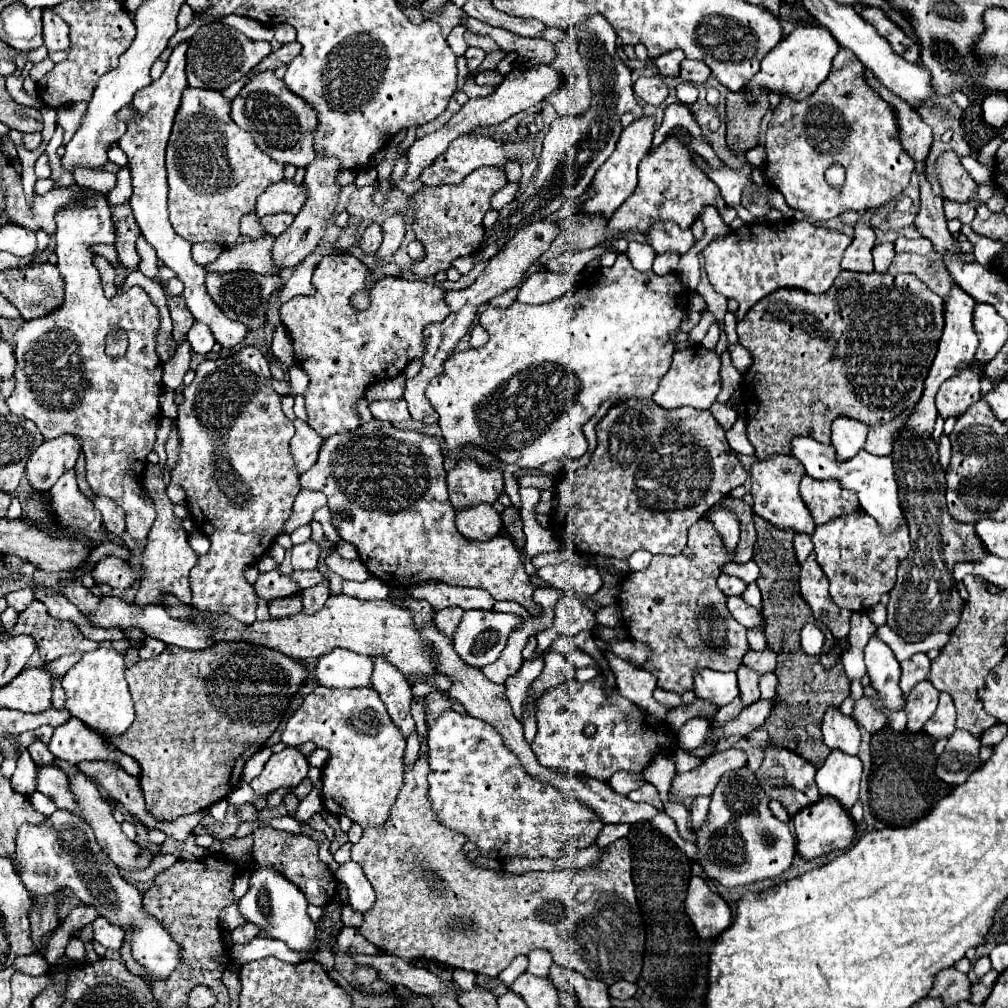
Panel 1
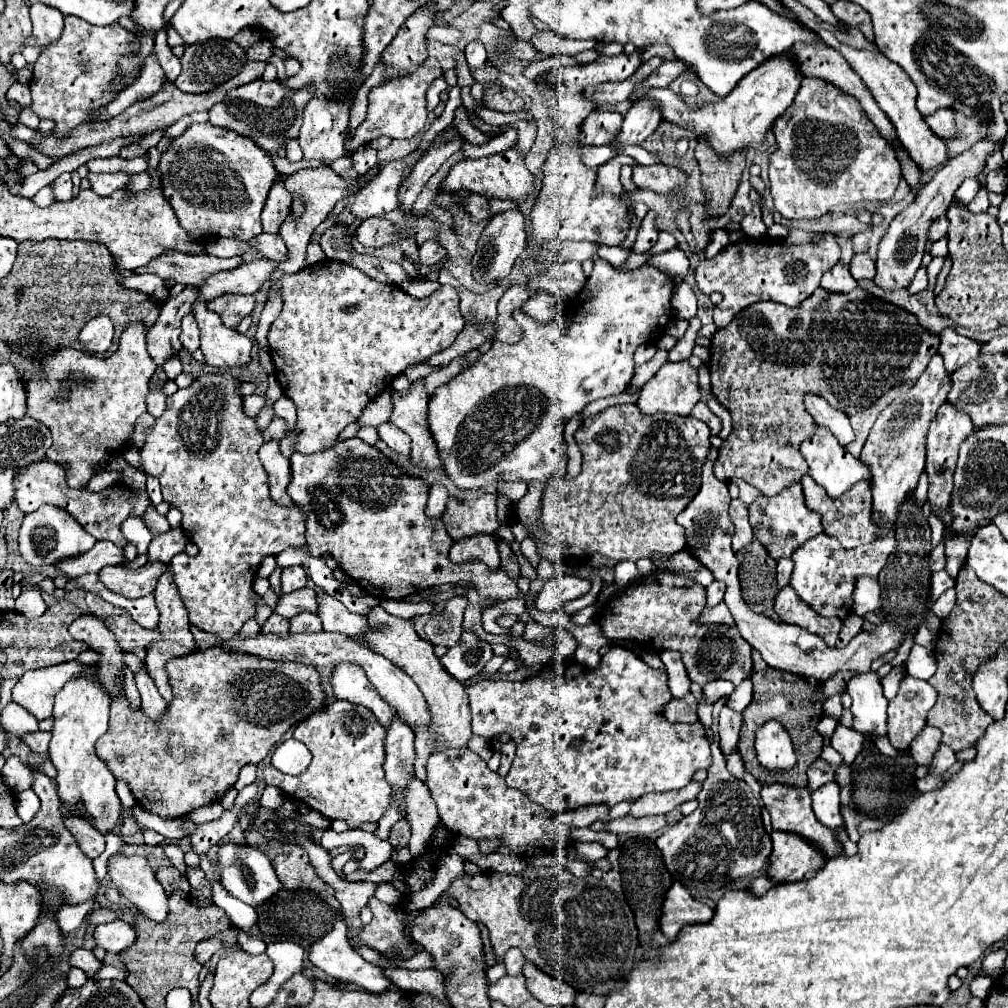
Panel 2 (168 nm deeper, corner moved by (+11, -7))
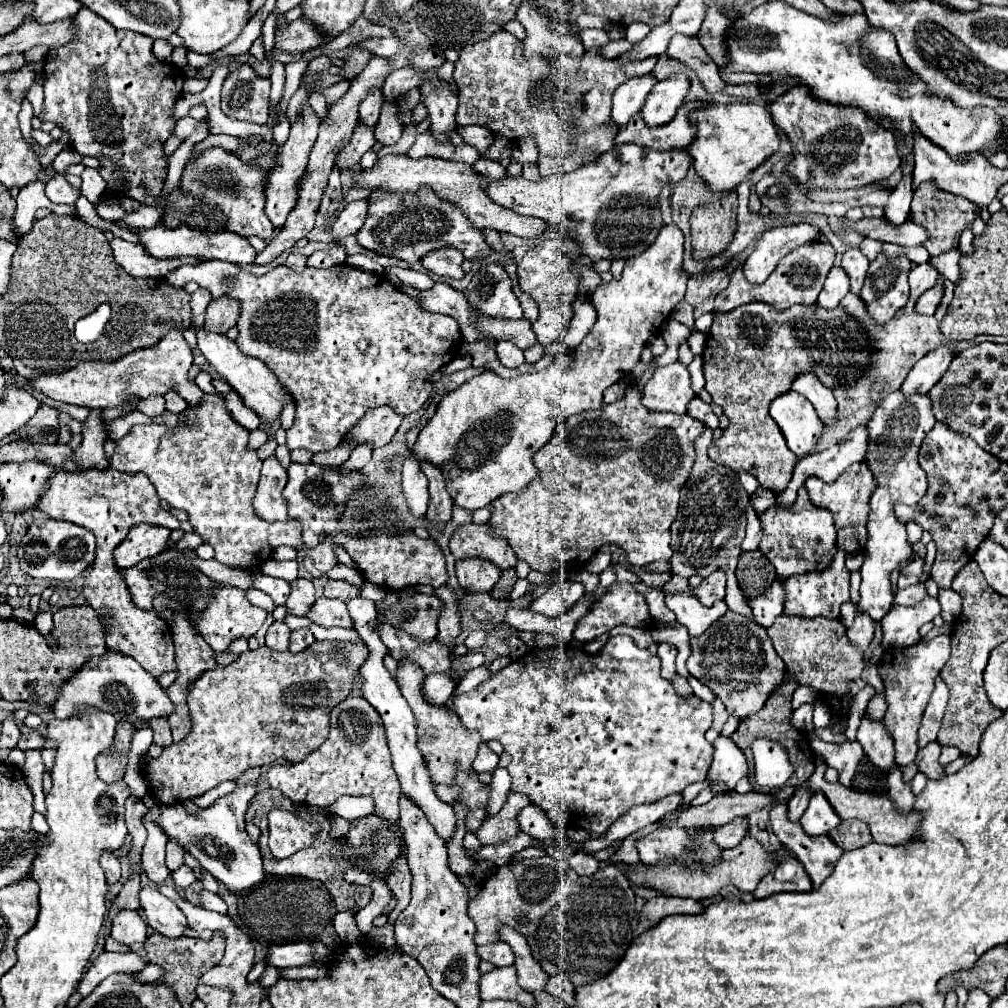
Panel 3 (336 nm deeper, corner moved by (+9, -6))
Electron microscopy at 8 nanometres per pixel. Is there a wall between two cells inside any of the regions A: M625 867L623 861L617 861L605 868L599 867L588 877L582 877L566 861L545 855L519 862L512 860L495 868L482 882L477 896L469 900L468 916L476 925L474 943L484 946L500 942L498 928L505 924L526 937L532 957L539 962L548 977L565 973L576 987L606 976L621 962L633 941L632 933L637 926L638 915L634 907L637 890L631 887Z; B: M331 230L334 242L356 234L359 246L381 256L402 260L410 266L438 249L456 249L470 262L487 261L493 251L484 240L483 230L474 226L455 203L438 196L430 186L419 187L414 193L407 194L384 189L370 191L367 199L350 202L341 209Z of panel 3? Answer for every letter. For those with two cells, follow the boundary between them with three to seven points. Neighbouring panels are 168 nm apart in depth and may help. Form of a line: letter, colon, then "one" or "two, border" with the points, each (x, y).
A: one
B: two, border (367, 199), (365, 219), (357, 233)

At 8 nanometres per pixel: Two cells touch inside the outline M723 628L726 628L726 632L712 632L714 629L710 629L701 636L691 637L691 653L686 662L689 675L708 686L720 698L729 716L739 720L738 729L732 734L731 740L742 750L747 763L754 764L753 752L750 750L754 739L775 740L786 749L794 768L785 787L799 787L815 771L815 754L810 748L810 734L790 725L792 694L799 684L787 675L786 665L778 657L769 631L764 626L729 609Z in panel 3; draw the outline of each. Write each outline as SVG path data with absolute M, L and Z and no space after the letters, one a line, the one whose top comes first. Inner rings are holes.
M732 610L726 613L726 632L704 631L701 636L691 637L691 653L686 662L689 675L708 686L720 698L730 717L745 721L763 708L787 677L786 665L774 649L764 626L748 620Z
M787 675L783 681L781 689L778 689L774 694L771 694L766 704L760 709L757 714L745 718L745 721L739 722L738 729L732 734L731 740L739 750L742 750L744 757L748 764L752 762L752 750L750 750L752 741L757 738L769 738L781 743L783 748L788 753L788 759L794 768L792 777L788 779L785 787L793 786L799 787L803 785L807 778L810 778L815 771L815 754L810 748L809 733L801 730L796 730L790 725L790 715L792 715L793 708L791 708L792 694L798 688L799 684L795 682L793 677Z

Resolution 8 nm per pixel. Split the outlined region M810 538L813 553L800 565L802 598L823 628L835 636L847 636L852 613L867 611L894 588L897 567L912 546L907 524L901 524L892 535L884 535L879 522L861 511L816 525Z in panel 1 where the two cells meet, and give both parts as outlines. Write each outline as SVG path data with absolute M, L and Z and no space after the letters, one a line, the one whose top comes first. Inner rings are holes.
M864 511L816 525L810 538L817 564L829 580L831 600L851 613L867 611L880 602L883 594L891 592L897 567L912 546L907 524L901 524L892 535L884 535L879 522Z
M814 553L800 565L799 586L802 598L811 608L816 621L835 636L847 636L852 613L839 608L831 600L829 580L817 564Z

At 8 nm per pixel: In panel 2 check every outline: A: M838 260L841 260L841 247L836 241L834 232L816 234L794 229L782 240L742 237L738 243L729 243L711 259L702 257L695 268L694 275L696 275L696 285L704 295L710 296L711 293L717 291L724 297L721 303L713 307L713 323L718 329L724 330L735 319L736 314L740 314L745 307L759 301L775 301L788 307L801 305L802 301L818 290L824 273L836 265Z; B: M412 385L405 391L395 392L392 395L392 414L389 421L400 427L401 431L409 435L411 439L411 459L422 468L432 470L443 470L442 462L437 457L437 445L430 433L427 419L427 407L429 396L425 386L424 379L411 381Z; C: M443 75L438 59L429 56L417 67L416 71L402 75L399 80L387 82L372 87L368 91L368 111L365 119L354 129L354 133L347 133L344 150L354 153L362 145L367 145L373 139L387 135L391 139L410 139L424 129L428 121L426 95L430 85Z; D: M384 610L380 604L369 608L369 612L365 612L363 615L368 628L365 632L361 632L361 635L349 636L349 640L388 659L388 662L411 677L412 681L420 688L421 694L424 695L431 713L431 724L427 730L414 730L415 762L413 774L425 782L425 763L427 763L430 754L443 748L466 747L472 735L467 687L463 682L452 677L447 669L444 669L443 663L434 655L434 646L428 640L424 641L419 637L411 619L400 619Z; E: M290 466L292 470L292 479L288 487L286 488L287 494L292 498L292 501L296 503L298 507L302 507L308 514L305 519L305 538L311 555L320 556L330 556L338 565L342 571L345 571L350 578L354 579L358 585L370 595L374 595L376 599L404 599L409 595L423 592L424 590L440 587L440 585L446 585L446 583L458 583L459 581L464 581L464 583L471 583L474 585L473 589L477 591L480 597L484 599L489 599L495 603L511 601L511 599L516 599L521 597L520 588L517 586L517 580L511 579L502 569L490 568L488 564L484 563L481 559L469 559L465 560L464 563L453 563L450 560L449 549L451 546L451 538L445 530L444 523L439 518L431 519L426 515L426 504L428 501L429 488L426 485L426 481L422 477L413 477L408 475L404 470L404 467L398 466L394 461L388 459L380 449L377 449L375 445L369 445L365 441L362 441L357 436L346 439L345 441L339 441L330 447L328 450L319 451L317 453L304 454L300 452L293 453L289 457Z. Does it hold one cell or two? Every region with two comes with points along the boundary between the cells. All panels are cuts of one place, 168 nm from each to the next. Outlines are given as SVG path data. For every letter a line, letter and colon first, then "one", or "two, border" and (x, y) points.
A: one
B: one
C: one
D: one
E: one

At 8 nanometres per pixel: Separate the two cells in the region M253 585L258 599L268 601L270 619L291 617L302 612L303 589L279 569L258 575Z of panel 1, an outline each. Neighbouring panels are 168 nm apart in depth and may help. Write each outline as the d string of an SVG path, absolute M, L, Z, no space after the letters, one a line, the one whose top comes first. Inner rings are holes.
M279 569L258 575L257 582L253 585L258 599L264 598L265 601L277 600L284 597L296 596L303 593L300 585L281 573Z
M302 595L268 601L270 619L291 617L302 612Z

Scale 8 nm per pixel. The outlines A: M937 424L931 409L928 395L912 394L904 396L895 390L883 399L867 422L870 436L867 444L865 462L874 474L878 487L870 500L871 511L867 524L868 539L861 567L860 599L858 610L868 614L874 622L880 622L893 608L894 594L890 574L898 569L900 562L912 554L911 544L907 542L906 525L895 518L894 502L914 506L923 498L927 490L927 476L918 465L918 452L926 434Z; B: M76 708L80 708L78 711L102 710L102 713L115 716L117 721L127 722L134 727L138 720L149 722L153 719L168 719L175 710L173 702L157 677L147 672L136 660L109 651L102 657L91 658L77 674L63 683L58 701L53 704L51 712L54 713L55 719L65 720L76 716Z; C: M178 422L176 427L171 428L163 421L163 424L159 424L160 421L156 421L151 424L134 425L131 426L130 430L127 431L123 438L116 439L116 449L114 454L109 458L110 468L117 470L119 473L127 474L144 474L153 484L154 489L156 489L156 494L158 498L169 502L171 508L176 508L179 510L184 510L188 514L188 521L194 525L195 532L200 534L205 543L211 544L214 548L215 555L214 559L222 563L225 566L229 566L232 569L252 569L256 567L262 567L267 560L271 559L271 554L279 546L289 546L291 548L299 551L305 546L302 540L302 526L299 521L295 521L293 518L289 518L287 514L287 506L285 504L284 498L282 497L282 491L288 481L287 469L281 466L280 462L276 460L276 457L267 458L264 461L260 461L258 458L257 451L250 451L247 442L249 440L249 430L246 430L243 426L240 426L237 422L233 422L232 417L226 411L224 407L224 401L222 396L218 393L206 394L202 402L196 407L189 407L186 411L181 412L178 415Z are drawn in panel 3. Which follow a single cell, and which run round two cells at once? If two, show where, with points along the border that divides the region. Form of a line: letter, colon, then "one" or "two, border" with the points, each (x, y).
A: one
B: one
C: two, border (263, 461), (251, 500), (253, 511), (268, 522), (284, 521), (289, 518)

